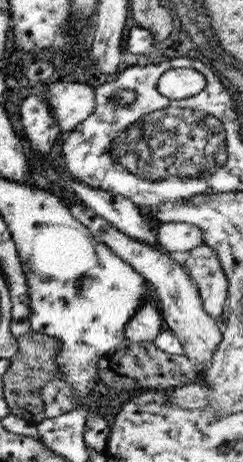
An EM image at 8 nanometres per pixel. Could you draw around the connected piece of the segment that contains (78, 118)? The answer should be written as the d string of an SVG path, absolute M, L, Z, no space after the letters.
M80 82L38 84L33 93L43 93L60 126L59 139L84 121L96 107L94 88Z

